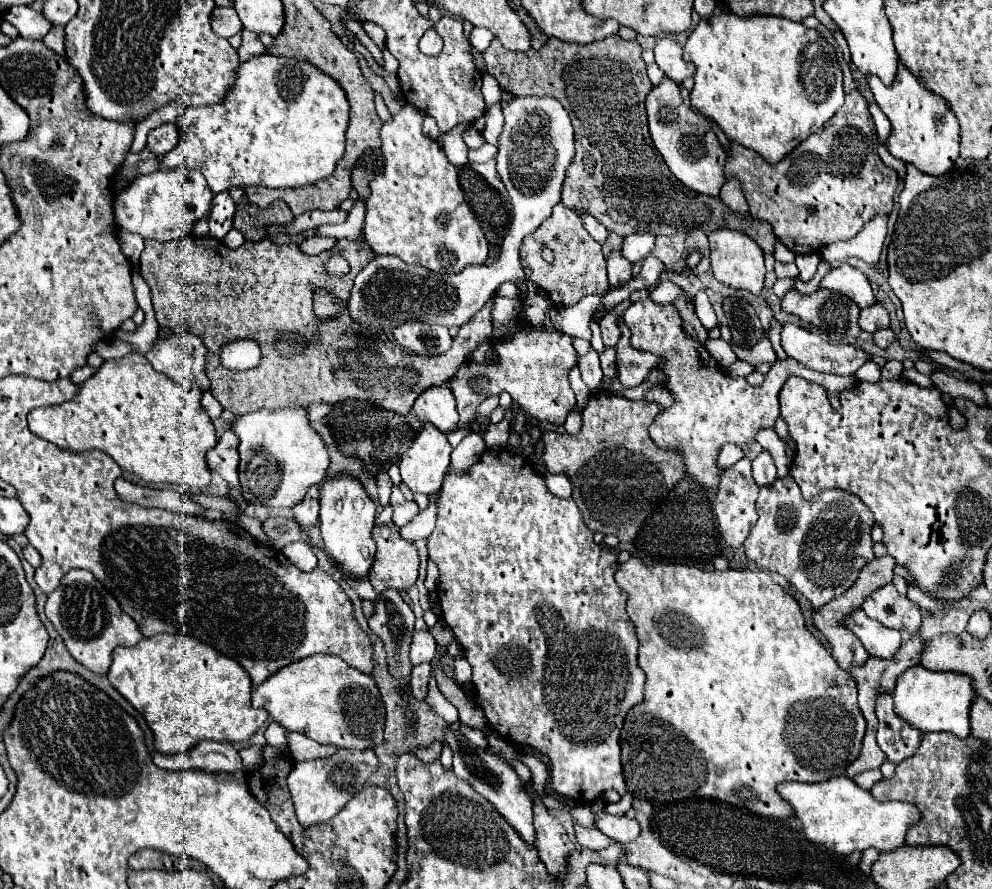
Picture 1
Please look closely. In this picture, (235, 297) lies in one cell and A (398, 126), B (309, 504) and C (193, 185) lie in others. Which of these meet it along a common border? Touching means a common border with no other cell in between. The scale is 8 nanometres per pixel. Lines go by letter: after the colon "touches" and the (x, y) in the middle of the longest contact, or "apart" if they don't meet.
A: touches (367, 244)
B: apart
C: touches (168, 240)

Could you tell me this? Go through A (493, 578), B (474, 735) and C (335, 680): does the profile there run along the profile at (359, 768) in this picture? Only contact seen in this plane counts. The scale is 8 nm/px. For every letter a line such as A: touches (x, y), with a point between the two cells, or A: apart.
A: apart
B: apart
C: touches (356, 750)

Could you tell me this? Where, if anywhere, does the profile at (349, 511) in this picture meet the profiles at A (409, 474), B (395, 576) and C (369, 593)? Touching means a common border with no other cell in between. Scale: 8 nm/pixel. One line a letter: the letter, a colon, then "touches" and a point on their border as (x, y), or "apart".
A: apart
B: touches (375, 549)
C: touches (355, 577)

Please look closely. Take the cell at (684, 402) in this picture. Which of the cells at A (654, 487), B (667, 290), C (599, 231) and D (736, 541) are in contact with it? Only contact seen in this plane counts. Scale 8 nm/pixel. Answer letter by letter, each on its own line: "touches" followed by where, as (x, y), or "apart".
A: touches (666, 447)
B: touches (659, 302)
C: apart
D: touches (719, 479)

